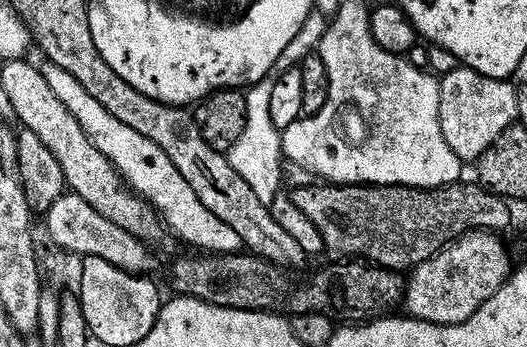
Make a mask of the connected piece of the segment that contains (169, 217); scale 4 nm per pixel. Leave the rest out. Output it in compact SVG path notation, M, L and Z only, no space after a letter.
M49 63L41 66L44 79L48 79L48 87L56 91L60 103L74 116L76 123L86 132L88 139L118 170L122 180L133 189L139 197L150 202L160 214L161 220L179 237L190 245L195 245L198 251L213 251L215 254L232 253L239 248L240 242L236 231L232 230L223 220L217 219L184 183L184 175L172 167L172 159L137 131L130 131L128 126L120 123L112 115L88 95L87 91L68 72Z

